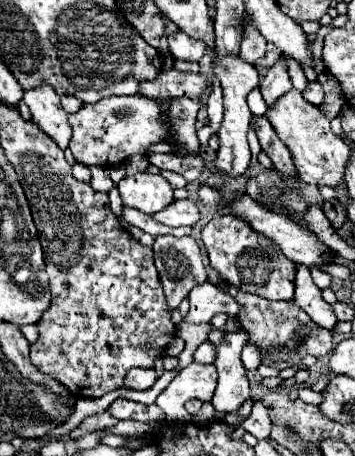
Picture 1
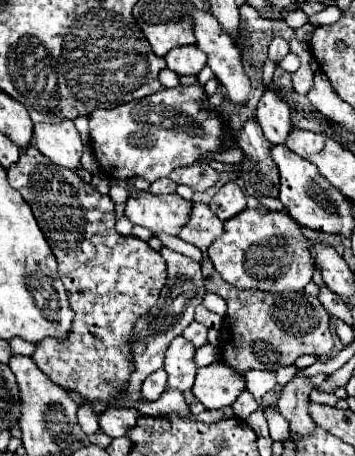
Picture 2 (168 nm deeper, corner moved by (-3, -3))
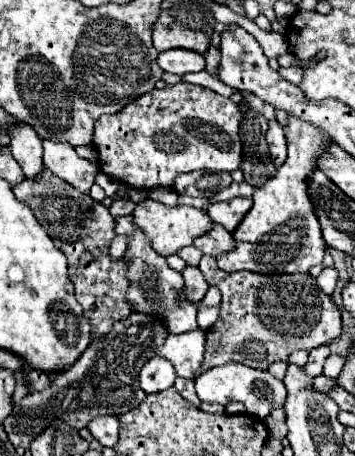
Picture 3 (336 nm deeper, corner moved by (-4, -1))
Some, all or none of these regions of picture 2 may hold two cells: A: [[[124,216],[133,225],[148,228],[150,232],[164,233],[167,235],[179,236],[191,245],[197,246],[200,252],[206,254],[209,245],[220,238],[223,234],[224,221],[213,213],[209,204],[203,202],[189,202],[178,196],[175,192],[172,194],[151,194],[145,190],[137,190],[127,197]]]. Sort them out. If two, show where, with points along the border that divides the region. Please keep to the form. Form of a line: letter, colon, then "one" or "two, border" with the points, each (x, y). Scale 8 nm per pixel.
A: two, border (192, 203), (189, 216), (178, 230), (178, 235)

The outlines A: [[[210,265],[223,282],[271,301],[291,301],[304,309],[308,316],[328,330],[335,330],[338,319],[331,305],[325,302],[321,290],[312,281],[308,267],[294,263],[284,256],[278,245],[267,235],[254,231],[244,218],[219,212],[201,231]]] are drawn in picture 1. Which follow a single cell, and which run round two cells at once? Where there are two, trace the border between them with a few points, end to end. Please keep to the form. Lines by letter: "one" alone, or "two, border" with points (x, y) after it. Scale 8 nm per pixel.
A: two, border (297, 264), (294, 275), (293, 299)

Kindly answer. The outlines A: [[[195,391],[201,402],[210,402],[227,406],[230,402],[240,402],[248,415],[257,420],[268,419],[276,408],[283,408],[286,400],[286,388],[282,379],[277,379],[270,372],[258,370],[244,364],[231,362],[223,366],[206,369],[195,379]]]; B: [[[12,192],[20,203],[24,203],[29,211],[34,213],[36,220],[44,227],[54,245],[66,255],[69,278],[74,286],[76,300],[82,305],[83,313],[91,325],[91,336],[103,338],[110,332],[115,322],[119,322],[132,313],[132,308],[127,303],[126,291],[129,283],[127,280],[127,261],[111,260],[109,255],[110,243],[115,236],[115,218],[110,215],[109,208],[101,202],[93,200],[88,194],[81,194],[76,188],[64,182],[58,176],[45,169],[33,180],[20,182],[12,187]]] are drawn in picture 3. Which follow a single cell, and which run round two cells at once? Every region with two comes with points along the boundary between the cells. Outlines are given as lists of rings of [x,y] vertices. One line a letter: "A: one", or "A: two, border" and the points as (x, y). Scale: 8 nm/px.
A: one
B: one

